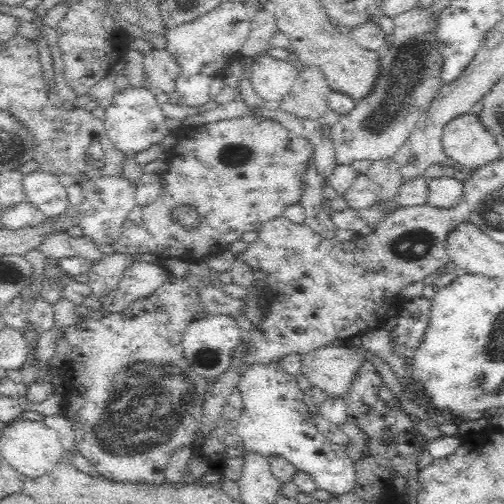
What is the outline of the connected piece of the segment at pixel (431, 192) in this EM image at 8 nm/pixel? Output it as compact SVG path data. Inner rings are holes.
M426 177L426 203L434 208L451 209L462 198L462 183L456 178Z

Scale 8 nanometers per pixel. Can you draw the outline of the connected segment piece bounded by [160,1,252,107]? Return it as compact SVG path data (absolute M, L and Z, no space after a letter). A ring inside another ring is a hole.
M224 1L217 8L194 21L174 27L165 26L160 32L164 35L166 42L166 47L163 50L166 50L173 57L180 70L180 74L174 78L174 90L179 106L202 106L202 104L214 101L219 92L226 88L227 85L223 82L225 65L230 61L232 54L236 54L242 49L251 30L251 17L251 13L242 3Z

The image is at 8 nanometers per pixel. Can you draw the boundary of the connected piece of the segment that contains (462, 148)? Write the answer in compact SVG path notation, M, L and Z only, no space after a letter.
M466 113L448 121L441 138L447 156L474 171L501 158L496 137L477 115Z

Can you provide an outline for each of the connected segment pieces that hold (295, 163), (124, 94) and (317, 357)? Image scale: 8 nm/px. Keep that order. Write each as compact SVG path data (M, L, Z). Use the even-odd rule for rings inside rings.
M250 115L248 118L236 118L233 120L220 120L214 123L202 124L200 127L192 125L178 127L178 142L176 142L176 146L172 148L172 160L168 163L168 170L162 172L164 173L164 176L162 176L163 187L158 199L158 208L162 206L160 210L164 210L164 206L166 206L166 210L172 210L173 212L176 207L188 205L196 209L198 213L198 225L195 228L186 230L184 240L182 240L182 244L184 244L182 252L188 250L186 256L196 256L196 258L202 258L204 260L208 256L220 254L224 252L224 250L227 250L229 244L232 244L235 240L239 240L244 232L256 232L263 222L278 218L278 216L283 216L286 206L300 202L300 196L302 196L302 176L304 176L304 172L308 170L310 160L314 160L314 166L316 166L313 148L314 145L306 138L285 130L274 120L263 120L263 118L259 118L258 115Z
M130 85L117 89L111 103L104 108L103 126L109 140L124 154L142 152L154 144L162 144L164 137L170 134L166 125L166 116L156 103L154 92L144 87Z
M347 344L324 345L302 355L299 372L307 378L310 388L338 398L349 391L352 378L364 361L362 349Z

